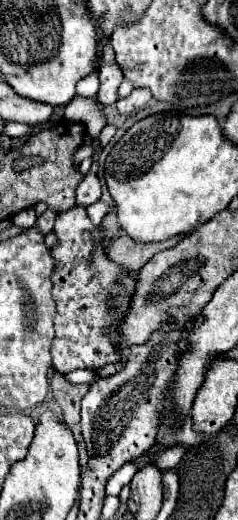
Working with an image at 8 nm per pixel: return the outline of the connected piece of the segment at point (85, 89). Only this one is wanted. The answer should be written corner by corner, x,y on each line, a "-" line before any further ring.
92,74
92,76
86,76
84,80
78,82
78,94
84,96
84,98
92,98
96,96
98,92
98,78

